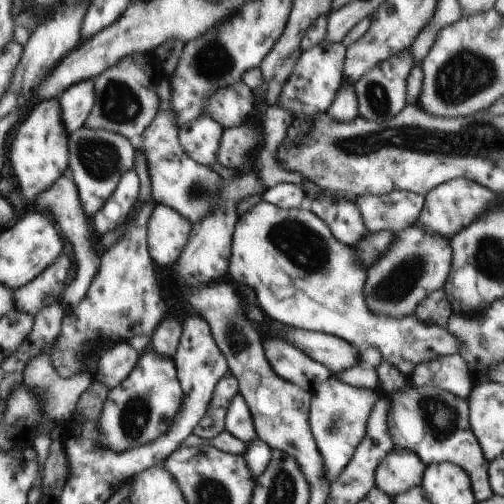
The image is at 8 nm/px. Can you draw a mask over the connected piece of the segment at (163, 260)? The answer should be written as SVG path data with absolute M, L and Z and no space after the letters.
M156 204L152 210L147 228L147 242L150 258L158 264L158 266L170 266L174 262L178 262L182 250L188 244L192 232L192 220L182 218L182 214L170 206L164 204Z

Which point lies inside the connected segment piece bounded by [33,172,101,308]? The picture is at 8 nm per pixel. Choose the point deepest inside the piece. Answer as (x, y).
(62, 201)

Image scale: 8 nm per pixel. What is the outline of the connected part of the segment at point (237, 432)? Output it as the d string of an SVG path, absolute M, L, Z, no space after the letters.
M236 394L228 405L225 428L232 436L246 444L259 439L258 434L256 434L252 413L241 394Z

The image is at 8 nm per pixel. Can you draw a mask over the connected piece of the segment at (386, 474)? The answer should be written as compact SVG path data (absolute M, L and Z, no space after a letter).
M395 447L378 464L374 473L374 484L393 498L410 488L422 486L422 476L426 468L426 462L422 462L414 452Z

